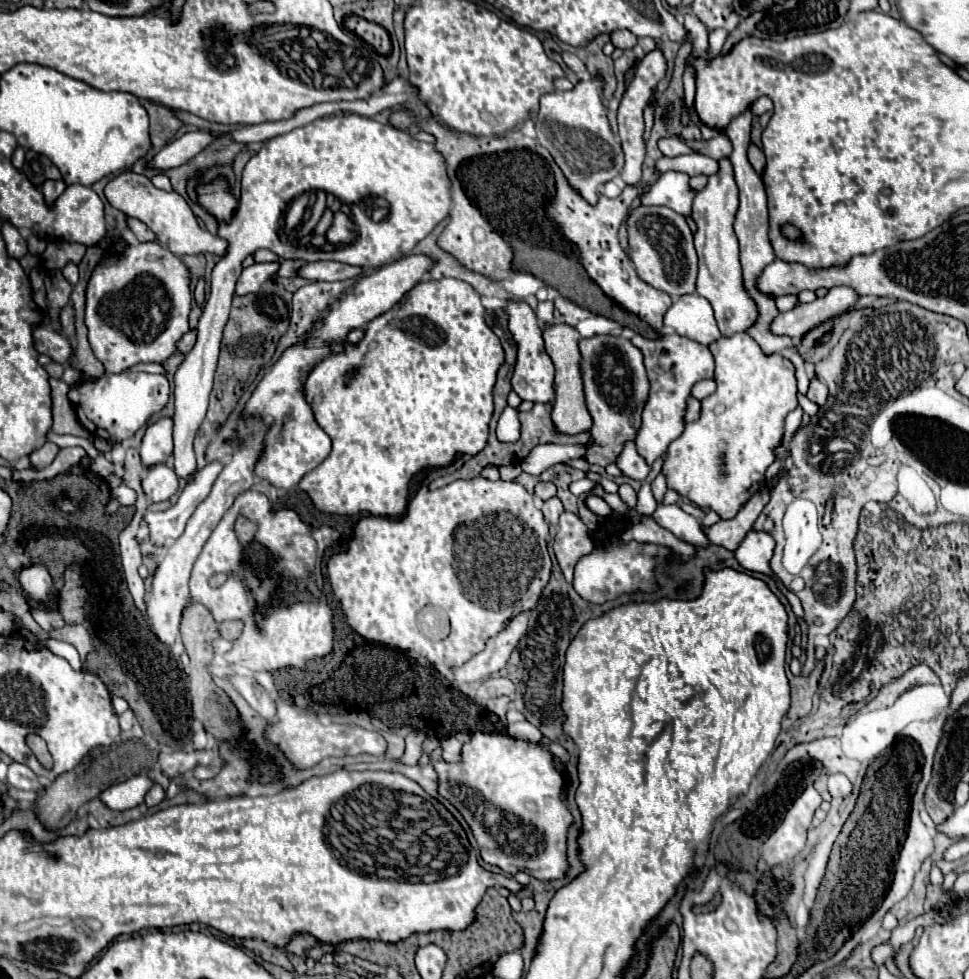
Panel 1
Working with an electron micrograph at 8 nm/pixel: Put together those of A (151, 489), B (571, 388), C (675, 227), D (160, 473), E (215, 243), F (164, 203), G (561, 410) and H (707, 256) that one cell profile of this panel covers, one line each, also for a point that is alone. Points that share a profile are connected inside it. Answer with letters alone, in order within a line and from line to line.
A D
B G
C
E F
H

